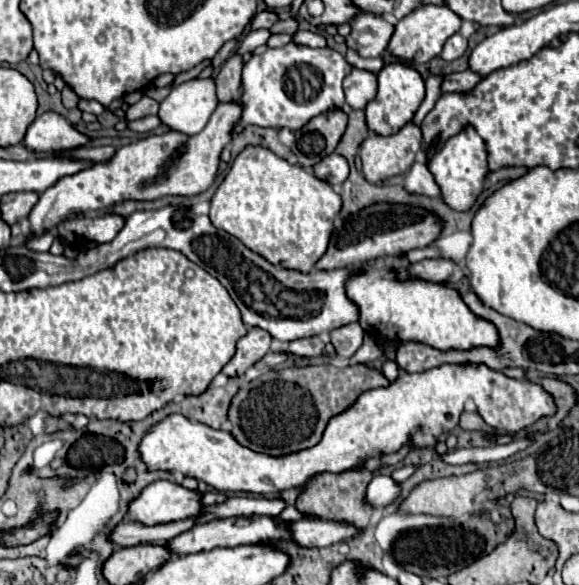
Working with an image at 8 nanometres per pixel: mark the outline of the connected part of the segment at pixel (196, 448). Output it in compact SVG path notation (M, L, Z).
M440 365L430 371L422 373L402 373L390 387L380 387L380 389L370 389L358 397L358 401L346 409L344 413L336 415L330 419L322 441L312 447L304 449L286 457L270 457L264 453L254 453L246 447L242 447L228 431L222 429L212 429L202 423L192 423L184 415L168 415L160 423L152 425L146 435L142 437L138 445L138 453L142 457L142 463L146 469L162 469L162 471L178 471L186 477L194 477L198 481L208 483L210 487L218 491L248 491L248 493L260 493L260 495L276 495L282 489L292 489L292 487L302 487L306 485L314 475L322 471L332 471L340 473L350 467L354 467L358 461L364 457L374 457L376 453L396 453L404 443L410 443L412 447L438 447L440 435L448 435L456 425L458 417L464 411L466 399L472 399L478 407L478 413L484 417L484 421L494 427L500 433L518 433L526 427L530 427L536 419L544 415L552 415L556 411L554 399L536 383L532 381L516 381L506 377L502 371L492 371L486 365Z

